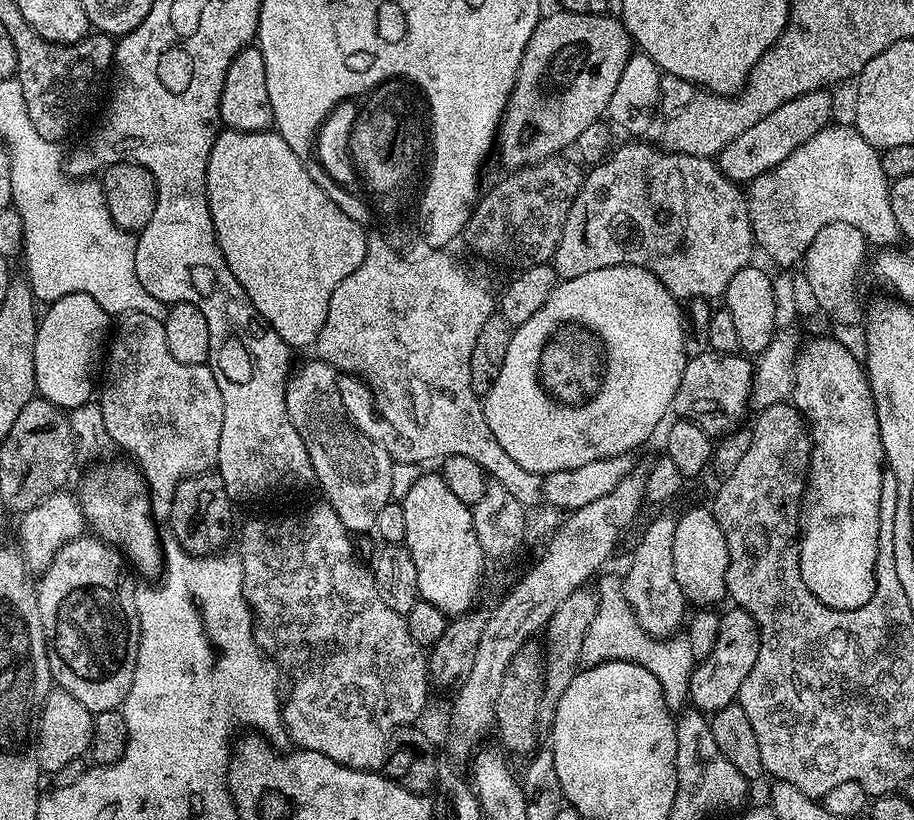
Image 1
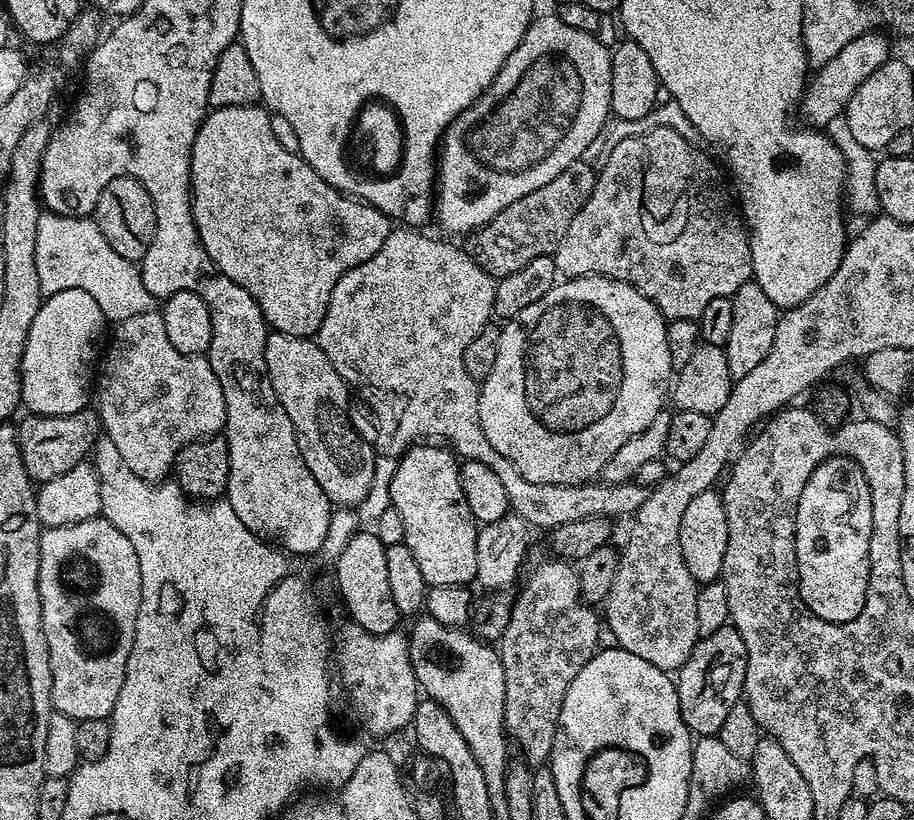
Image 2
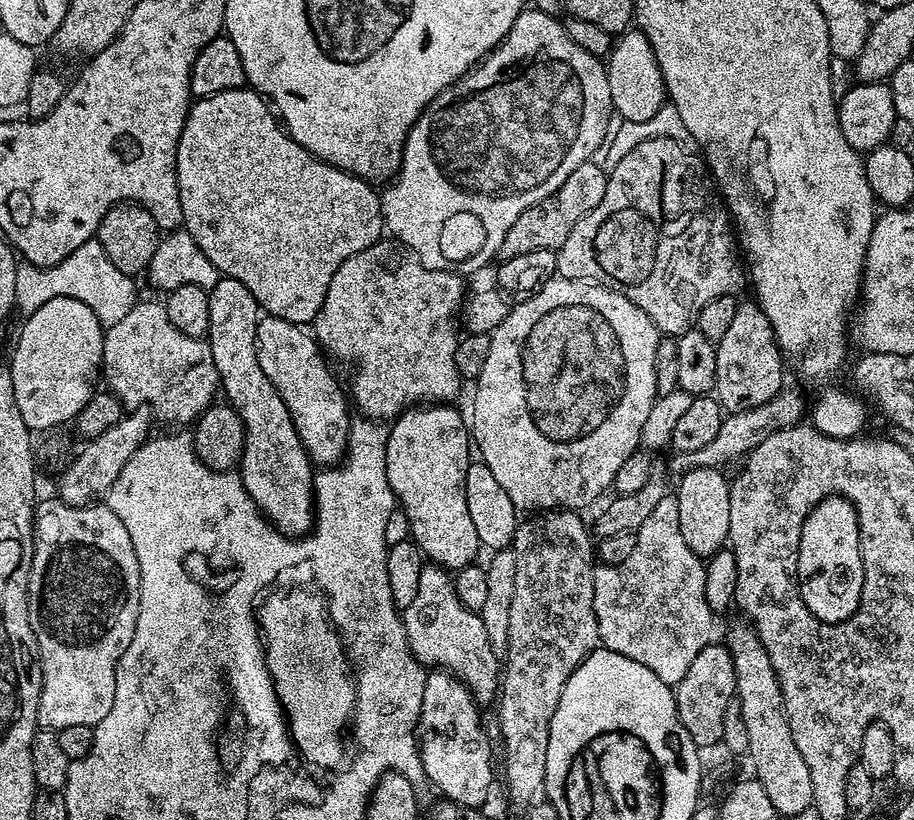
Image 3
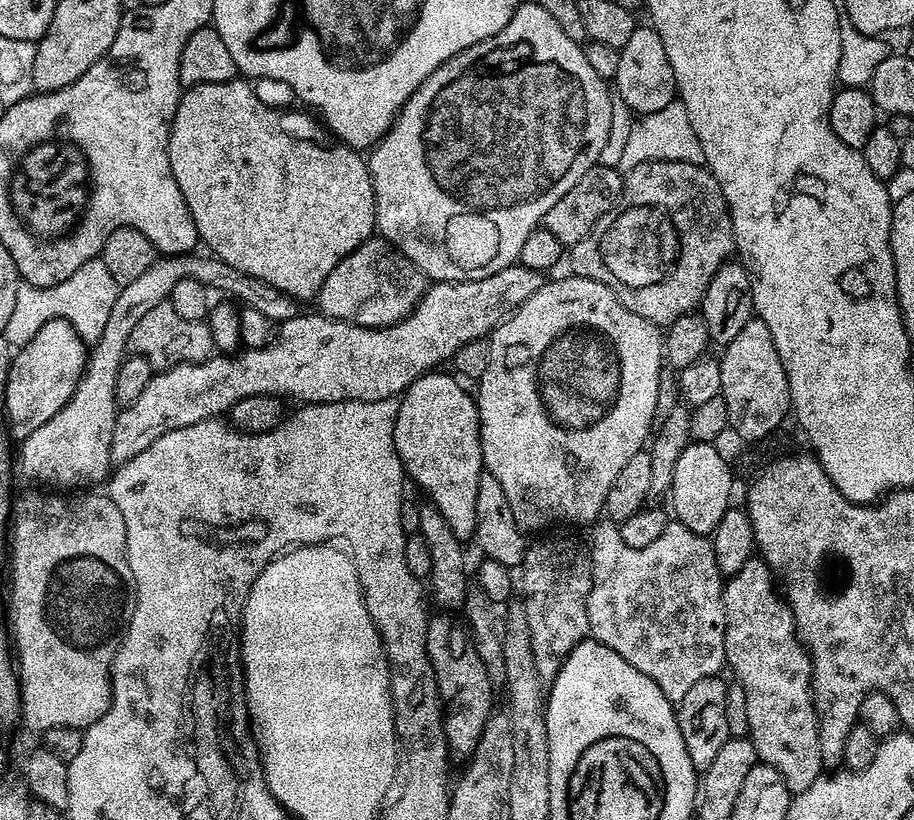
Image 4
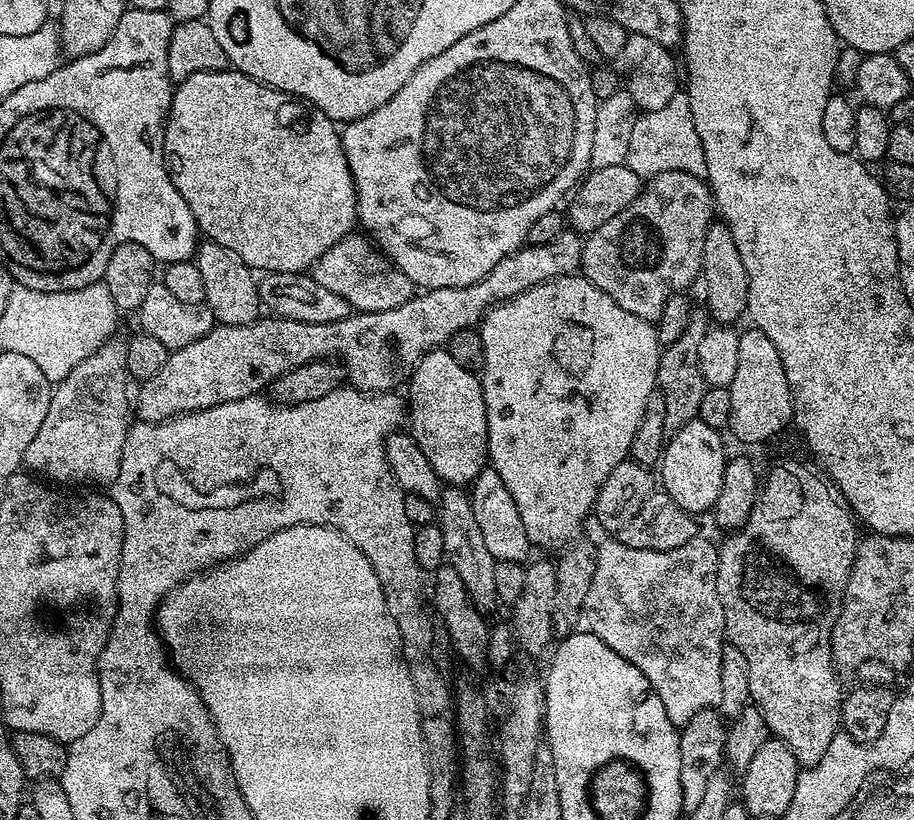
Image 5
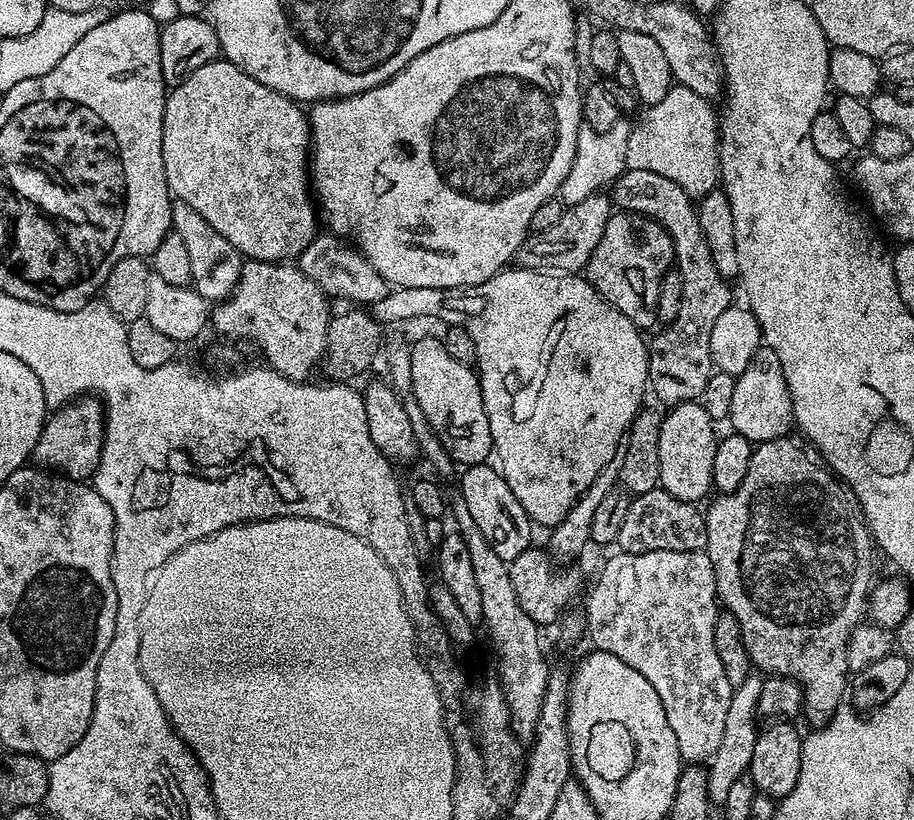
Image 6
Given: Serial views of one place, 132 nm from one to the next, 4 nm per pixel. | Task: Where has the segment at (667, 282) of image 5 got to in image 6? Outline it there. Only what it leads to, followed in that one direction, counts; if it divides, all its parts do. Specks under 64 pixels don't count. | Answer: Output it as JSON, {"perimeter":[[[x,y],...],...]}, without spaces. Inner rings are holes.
{"perimeter":[[[613,211],[610,222],[606,222],[606,230],[602,230],[602,238],[598,246],[594,246],[594,254],[590,254],[590,262],[586,269],[586,278],[630,322],[634,322],[637,328],[647,330],[651,324],[657,323],[656,307],[658,306],[658,290],[664,275],[673,267],[674,253],[672,251],[672,239],[670,234],[651,216],[640,216],[636,212]]]}

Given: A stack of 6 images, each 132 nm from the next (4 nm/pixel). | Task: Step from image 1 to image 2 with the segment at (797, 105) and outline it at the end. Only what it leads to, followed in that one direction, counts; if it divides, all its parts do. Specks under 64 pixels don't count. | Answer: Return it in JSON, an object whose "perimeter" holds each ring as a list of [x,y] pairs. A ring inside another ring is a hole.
{"perimeter":[[[883,31],[867,32],[862,38],[856,38],[850,42],[844,49],[838,50],[830,62],[819,65],[820,72],[809,79],[803,96],[800,97],[798,105],[799,115],[804,115],[804,124],[817,130],[827,129],[827,126],[834,119],[843,117],[844,111],[848,109],[850,98],[854,98],[854,90],[878,70],[890,58],[888,52],[889,37]]]}

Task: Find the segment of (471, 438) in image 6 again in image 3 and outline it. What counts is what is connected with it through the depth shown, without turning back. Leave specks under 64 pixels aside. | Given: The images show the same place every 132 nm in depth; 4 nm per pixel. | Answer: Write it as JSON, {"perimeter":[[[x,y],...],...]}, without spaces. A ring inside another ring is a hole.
{"perimeter":[[[433,402],[427,406],[409,408],[407,412],[403,412],[402,415],[391,421],[388,428],[388,441],[386,442],[386,478],[390,482],[390,490],[396,495],[399,511],[404,512],[410,522],[410,530],[412,531],[410,538],[420,547],[420,551],[424,553],[431,563],[439,564],[440,567],[449,570],[465,568],[468,564],[477,563],[478,557],[476,555],[482,552],[478,533],[474,530],[474,521],[470,519],[470,509],[466,507],[466,470],[470,463],[470,457],[468,457],[468,448],[470,452],[470,424],[466,419],[465,413],[463,416],[458,409],[452,407],[456,406]]]}

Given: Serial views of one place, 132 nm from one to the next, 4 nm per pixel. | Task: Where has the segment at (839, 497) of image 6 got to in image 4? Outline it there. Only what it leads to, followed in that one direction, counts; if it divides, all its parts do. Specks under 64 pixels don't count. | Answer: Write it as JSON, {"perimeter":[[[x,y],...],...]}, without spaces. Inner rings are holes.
{"perimeter":[[[750,559],[746,566],[742,566],[742,570],[738,570],[738,574],[727,577],[724,585],[724,613],[724,658],[727,667],[732,667],[732,672],[736,675],[733,676],[735,683],[746,690],[747,739],[752,741],[757,761],[774,766],[774,770],[782,774],[789,792],[795,794],[810,790],[825,767],[822,750],[818,746],[816,707],[812,704],[812,659],[796,634],[792,611],[788,609],[788,602],[774,579],[774,573],[763,560]]]}

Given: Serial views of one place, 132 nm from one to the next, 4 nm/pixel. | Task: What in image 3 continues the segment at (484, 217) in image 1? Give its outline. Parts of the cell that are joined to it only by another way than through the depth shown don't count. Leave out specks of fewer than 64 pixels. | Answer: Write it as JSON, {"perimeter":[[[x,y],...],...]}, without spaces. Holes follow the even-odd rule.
{"perimeter":[[[589,162],[578,166],[578,170],[574,170],[574,174],[570,174],[570,178],[566,178],[566,182],[562,182],[558,190],[554,190],[554,194],[530,206],[530,210],[522,210],[522,214],[518,214],[514,226],[510,226],[502,242],[499,259],[518,258],[518,254],[530,254],[530,250],[555,252],[562,246],[562,242],[566,242],[570,230],[574,230],[576,223],[586,214],[590,214],[590,210],[594,210],[598,202],[602,202],[602,194],[606,194],[607,181],[608,172],[599,163]]]}

